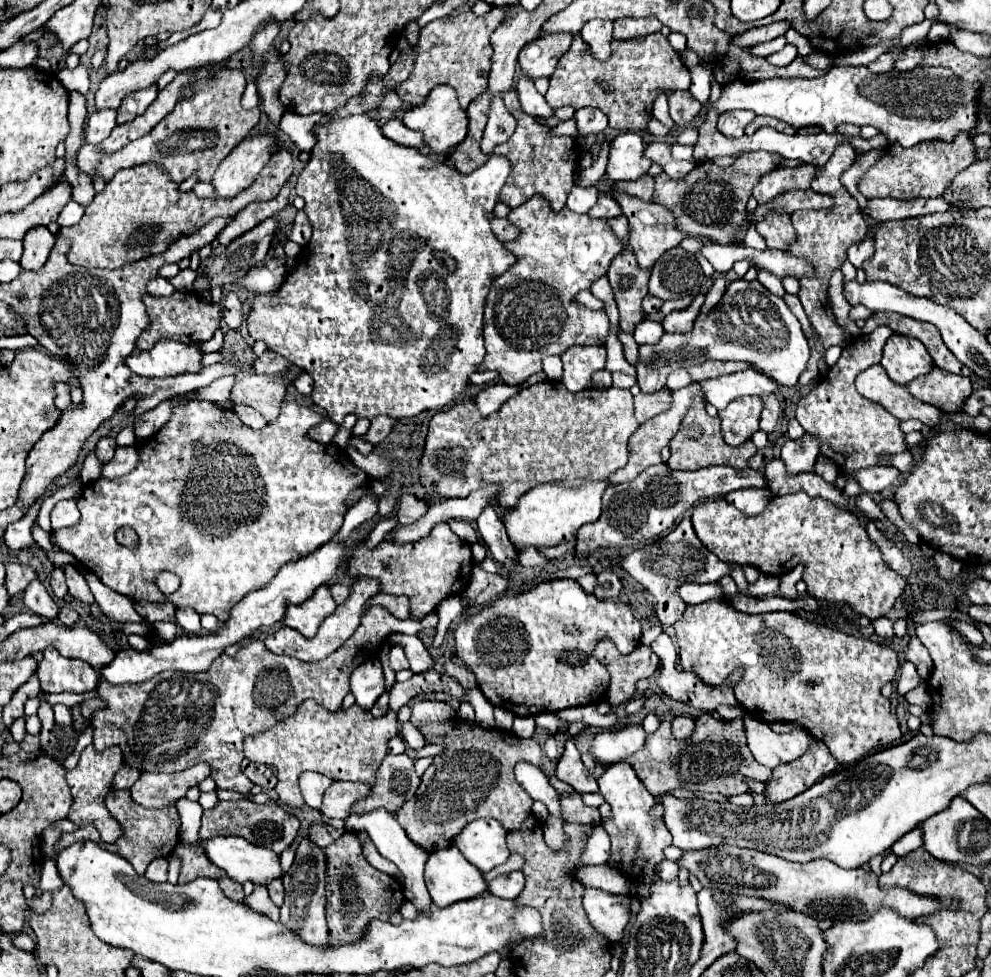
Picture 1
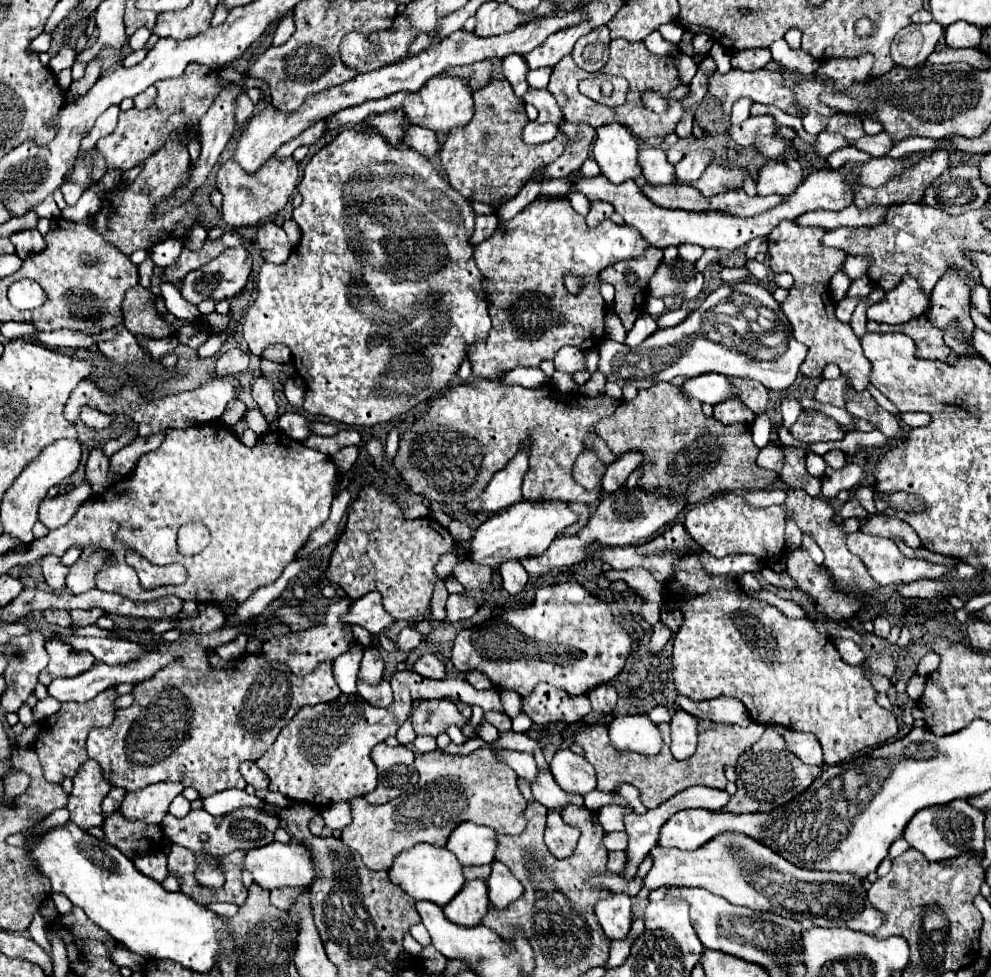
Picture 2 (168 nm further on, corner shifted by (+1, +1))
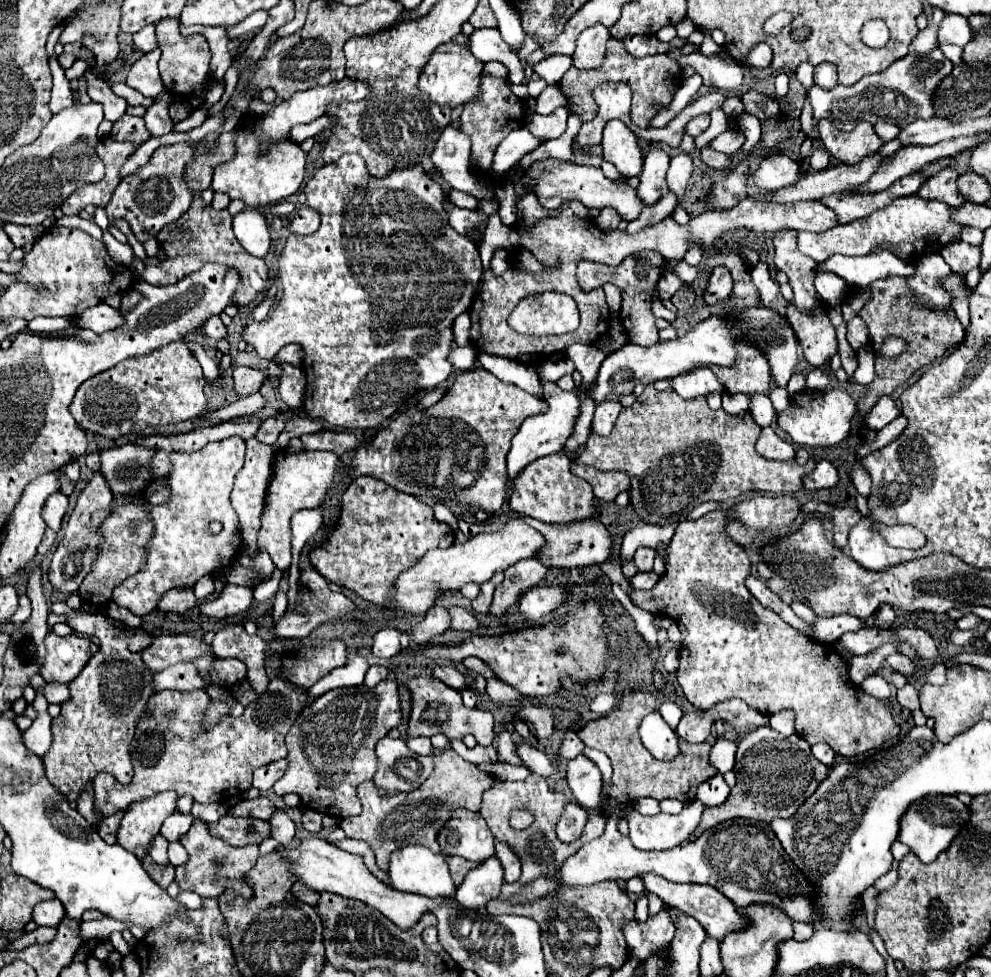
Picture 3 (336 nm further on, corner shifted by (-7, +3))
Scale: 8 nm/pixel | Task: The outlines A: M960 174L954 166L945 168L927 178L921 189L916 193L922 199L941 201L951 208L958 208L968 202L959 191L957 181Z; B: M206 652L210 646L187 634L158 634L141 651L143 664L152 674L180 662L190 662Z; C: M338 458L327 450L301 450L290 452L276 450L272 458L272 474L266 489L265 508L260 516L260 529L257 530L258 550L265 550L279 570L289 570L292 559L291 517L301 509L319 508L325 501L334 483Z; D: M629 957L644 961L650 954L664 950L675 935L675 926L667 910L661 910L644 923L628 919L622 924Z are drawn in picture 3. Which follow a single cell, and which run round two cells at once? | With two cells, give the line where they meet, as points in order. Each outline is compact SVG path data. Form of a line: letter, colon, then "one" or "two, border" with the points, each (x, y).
A: one
B: one
C: one
D: one

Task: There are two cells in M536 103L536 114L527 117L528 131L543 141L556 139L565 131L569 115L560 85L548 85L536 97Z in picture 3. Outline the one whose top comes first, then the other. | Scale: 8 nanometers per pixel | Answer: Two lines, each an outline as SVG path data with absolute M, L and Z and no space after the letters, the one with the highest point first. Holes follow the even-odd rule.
M548 85L547 88L536 97L536 114L549 115L557 108L568 108L564 93L561 92L560 85Z
M557 108L549 115L530 115L527 117L528 131L543 141L556 139L565 131L568 115L568 108Z

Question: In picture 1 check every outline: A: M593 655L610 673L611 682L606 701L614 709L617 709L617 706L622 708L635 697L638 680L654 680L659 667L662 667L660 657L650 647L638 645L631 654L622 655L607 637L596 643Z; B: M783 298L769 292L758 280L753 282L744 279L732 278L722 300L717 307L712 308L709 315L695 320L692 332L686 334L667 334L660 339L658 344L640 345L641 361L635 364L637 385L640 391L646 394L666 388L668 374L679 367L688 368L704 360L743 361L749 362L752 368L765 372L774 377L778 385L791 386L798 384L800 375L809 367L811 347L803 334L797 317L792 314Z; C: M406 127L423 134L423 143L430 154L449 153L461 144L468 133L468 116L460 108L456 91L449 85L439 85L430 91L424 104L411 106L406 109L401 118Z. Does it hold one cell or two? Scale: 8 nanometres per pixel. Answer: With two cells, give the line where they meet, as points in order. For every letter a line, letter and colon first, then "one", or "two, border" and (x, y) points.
A: one
B: one
C: one

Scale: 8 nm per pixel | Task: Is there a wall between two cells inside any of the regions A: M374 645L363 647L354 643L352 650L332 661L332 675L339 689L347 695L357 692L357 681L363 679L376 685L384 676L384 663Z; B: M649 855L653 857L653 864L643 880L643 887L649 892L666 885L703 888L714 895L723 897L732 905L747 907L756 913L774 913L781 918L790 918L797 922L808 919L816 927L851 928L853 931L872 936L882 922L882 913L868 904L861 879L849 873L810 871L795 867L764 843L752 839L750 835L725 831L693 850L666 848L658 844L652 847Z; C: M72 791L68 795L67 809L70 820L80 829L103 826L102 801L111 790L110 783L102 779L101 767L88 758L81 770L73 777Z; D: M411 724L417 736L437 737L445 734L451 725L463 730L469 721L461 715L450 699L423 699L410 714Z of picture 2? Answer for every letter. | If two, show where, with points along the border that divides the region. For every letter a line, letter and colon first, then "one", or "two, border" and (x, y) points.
A: two, border (364, 647), (357, 673), (358, 678)
B: one
C: one
D: one

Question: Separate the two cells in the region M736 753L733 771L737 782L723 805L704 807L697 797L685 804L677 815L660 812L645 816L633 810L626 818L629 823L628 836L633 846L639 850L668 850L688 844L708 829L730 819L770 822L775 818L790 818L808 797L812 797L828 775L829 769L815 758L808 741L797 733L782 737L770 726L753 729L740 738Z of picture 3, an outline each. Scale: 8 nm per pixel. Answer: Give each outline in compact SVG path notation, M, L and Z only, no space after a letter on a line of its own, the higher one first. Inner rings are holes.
M770 726L753 729L740 738L736 753L733 769L737 775L736 785L731 788L723 805L704 807L701 822L688 842L730 819L745 818L770 822L775 818L790 818L808 797L812 797L818 785L828 775L829 769L815 758L808 741L797 733L782 737L781 733Z
M699 797L685 804L677 815L660 812L645 816L633 810L626 818L629 840L639 850L668 850L688 844L701 822L703 811L704 805Z

